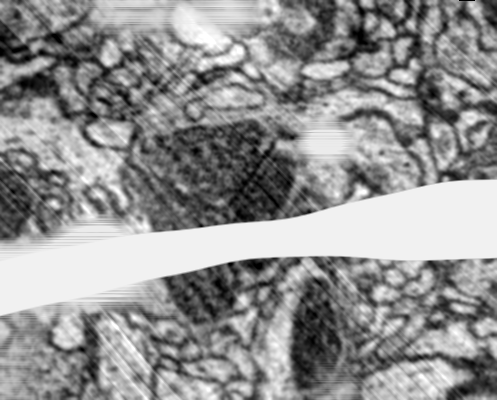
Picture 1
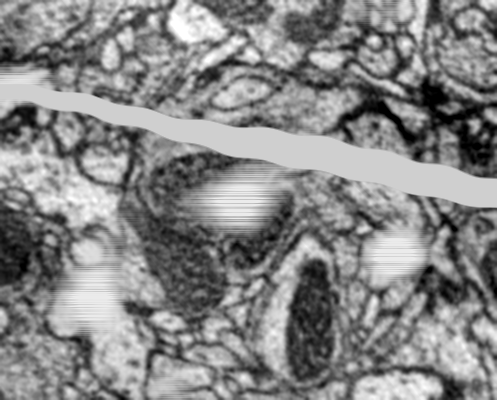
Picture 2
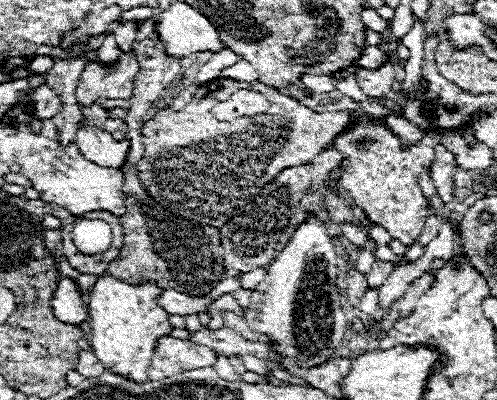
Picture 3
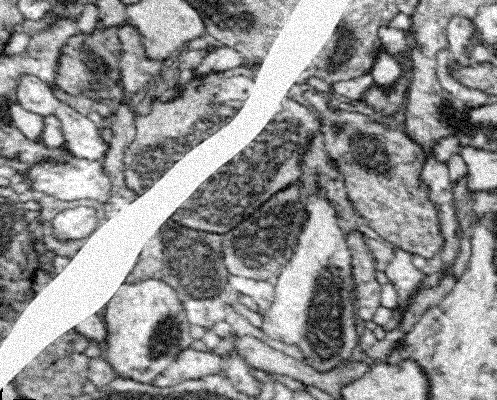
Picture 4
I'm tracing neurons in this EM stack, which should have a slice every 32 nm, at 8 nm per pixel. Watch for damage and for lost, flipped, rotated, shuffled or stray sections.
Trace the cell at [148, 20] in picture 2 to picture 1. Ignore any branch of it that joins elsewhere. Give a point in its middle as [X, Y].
[158, 49]

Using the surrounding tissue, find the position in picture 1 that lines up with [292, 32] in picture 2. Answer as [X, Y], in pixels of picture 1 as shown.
[286, 49]

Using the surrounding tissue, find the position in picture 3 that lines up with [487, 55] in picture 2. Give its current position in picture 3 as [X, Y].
[486, 61]

